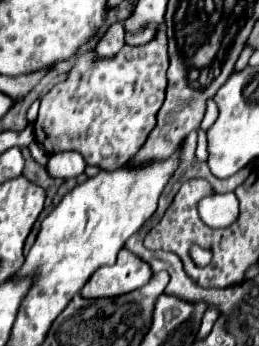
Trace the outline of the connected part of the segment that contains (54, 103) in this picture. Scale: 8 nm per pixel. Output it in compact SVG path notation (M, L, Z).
M158 30L156 38L144 46L124 46L112 60L94 60L94 52L78 56L68 78L40 98L40 112L34 124L36 142L40 142L48 154L76 150L84 156L86 164L100 166L102 170L122 168L138 152L148 132L156 124L156 114L164 102L166 92L166 68L168 52L166 34L162 30Z

